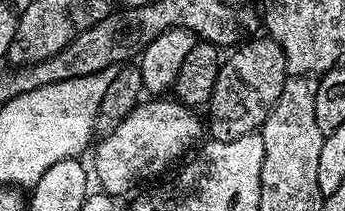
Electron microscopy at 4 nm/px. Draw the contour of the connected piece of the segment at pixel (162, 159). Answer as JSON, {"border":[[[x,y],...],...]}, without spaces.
{"border":[[[166,99],[143,100],[117,127],[101,138],[102,142],[94,153],[94,169],[92,165],[92,177],[102,184],[99,185],[101,192],[119,195],[128,192],[133,185],[141,186],[151,179],[161,178],[165,174],[162,172],[177,157],[185,158],[195,148],[194,140],[204,129],[203,122],[201,125],[194,114],[197,112],[176,99],[162,100]]]}

